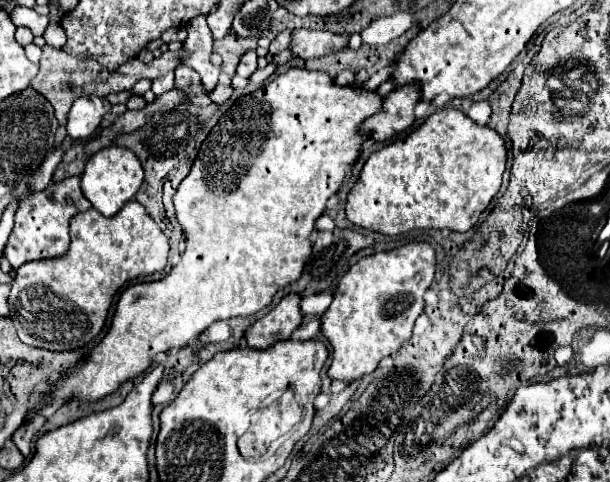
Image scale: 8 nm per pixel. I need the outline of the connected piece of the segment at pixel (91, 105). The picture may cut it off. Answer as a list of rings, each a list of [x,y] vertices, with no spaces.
[[[82,96],[80,100],[74,100],[72,110],[68,112],[68,126],[66,126],[68,136],[72,140],[92,138],[104,114],[106,114],[104,100],[98,96]]]

